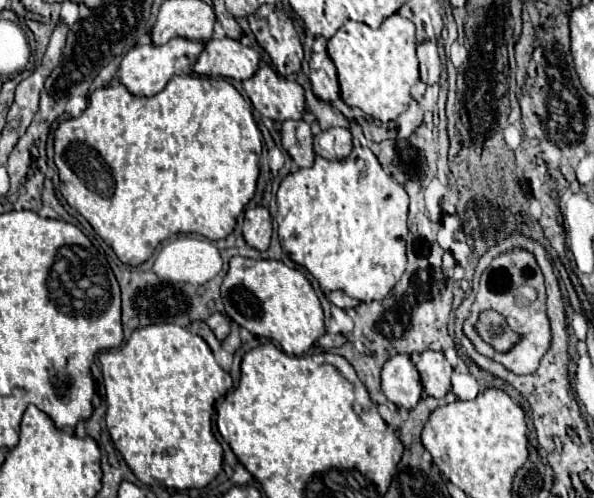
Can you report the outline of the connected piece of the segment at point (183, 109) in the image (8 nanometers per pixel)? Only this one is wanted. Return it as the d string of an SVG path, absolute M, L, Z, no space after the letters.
M175 75L167 83L167 87L153 97L137 97L137 95L129 93L123 83L113 83L113 85L95 89L89 95L89 105L85 107L85 111L79 117L69 117L69 119L61 121L53 133L53 151L55 151L53 159L55 159L57 171L59 171L59 179L61 179L61 187L59 187L61 195L67 197L67 203L91 223L95 233L115 251L119 261L125 265L131 265L131 267L145 263L153 255L155 247L161 241L169 239L171 235L199 233L207 239L225 239L227 235L231 235L235 229L237 217L243 213L245 205L255 195L261 149L263 149L261 131L257 129L257 125L253 121L251 105L239 95L239 91L225 79L197 77L197 75Z

